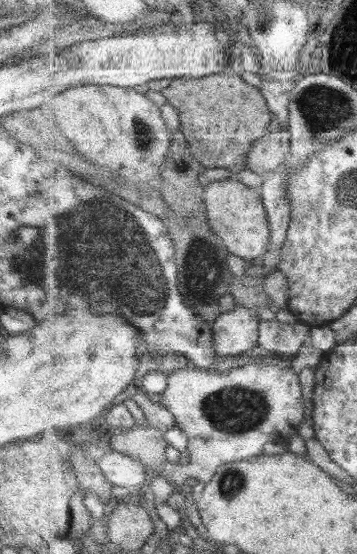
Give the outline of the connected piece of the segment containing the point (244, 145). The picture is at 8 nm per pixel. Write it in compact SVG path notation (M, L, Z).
M230 71L213 73L201 78L174 78L172 83L161 92L168 98L169 103L179 111L181 127L190 143L190 149L195 158L206 168L223 167L233 175L247 167L249 153L256 141L270 133L270 125L274 120L270 113L267 99L262 97L261 88L256 88L244 81L241 76Z

